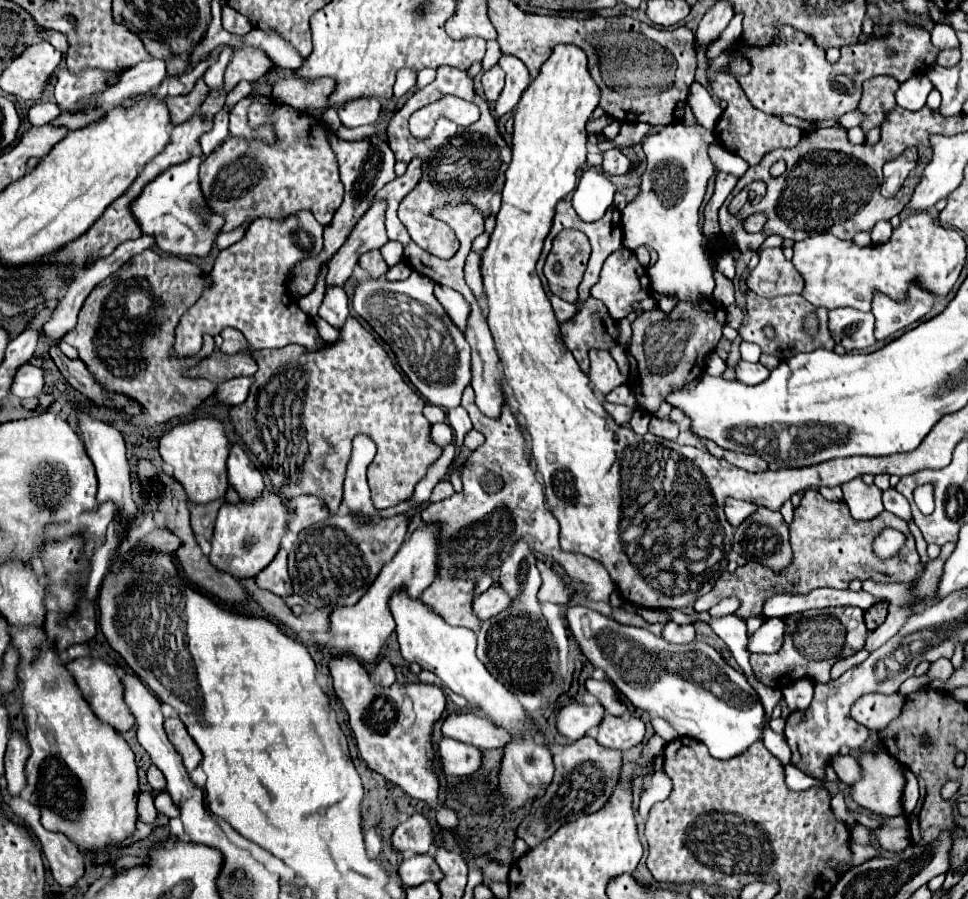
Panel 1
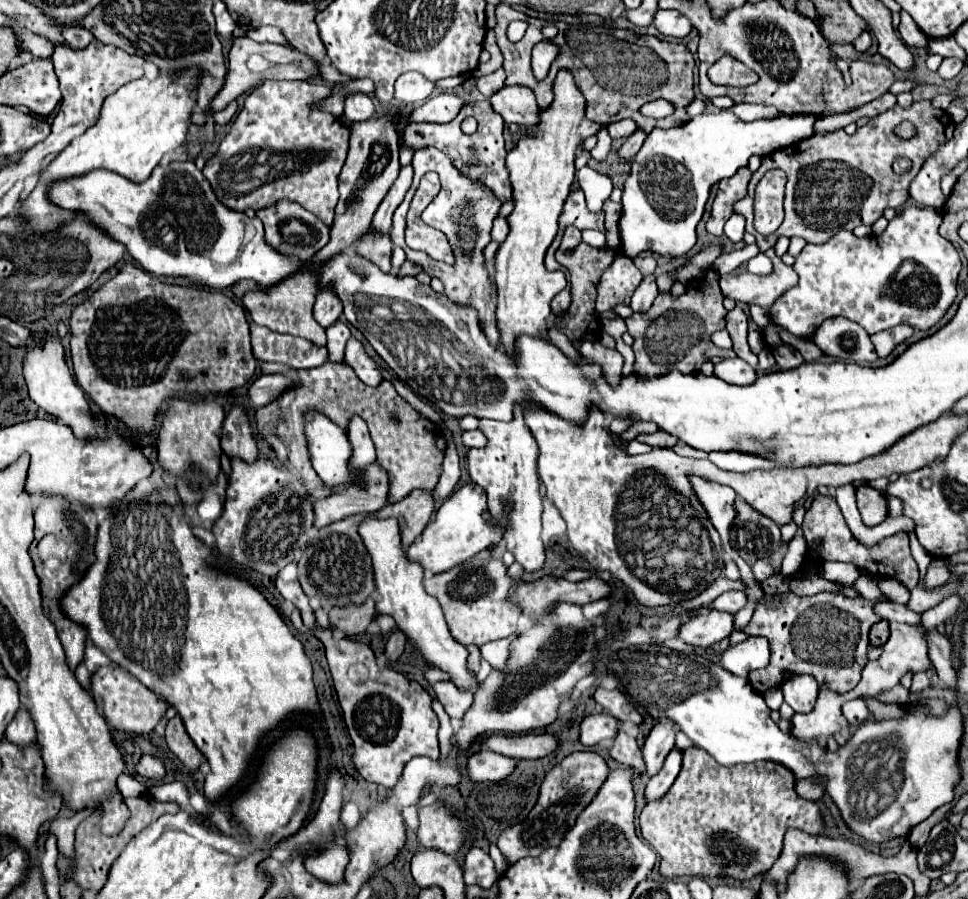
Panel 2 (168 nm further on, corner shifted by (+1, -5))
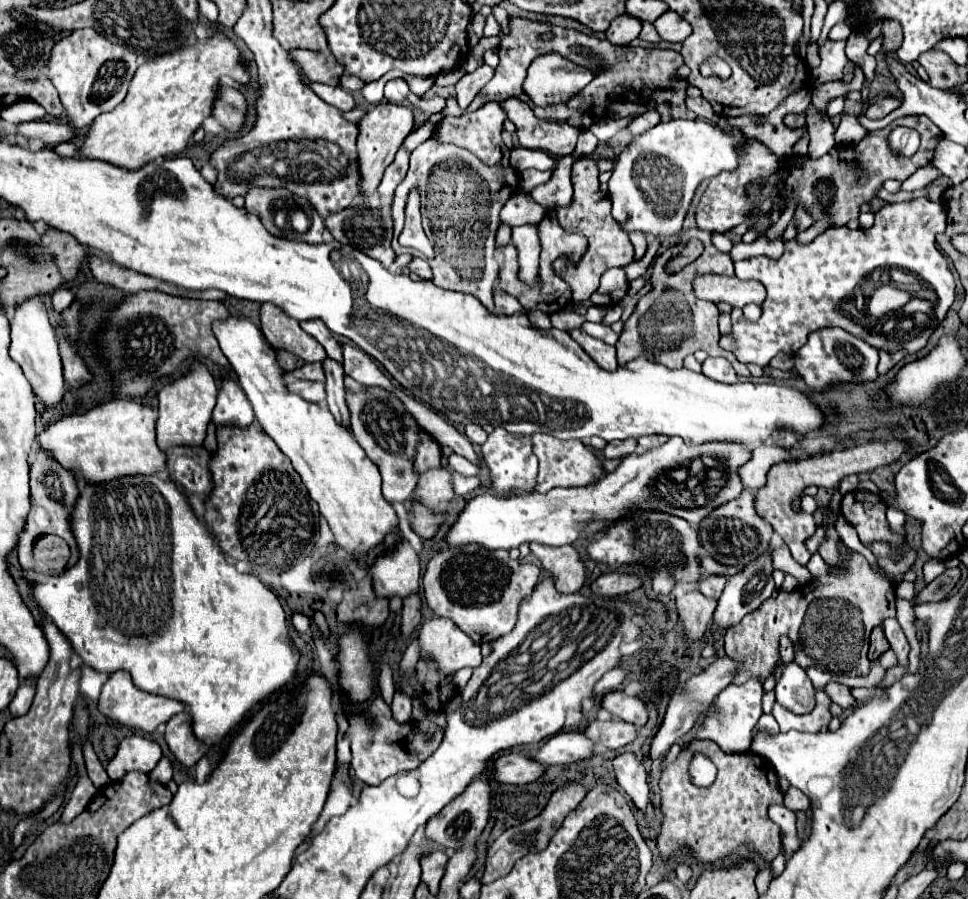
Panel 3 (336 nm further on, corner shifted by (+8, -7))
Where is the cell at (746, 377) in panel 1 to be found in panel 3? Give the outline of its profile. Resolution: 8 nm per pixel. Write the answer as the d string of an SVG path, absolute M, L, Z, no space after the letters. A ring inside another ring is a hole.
M708 357L704 363L702 363L702 373L714 381L720 381L720 383L738 383L738 375L736 371L732 369L732 365L724 359L724 357Z

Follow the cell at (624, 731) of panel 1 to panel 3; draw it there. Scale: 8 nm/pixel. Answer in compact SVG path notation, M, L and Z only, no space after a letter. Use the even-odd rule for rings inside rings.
M622 753L614 759L614 773L622 791L630 795L630 799L640 811L646 813L650 805L650 789L644 765L632 753Z

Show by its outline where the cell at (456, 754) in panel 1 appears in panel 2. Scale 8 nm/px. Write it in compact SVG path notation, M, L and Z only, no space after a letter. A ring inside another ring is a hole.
M477 751L467 759L467 775L471 781L501 781L513 767L515 759L493 751Z

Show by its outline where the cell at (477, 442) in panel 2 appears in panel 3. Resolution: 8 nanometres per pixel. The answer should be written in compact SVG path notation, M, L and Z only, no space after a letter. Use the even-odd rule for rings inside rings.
M468 423L468 425L466 425L466 437L468 437L474 445L484 445L488 433L486 433L480 425L476 425L476 423Z

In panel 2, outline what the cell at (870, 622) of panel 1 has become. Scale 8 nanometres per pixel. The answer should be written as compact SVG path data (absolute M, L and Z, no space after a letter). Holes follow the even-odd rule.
M881 619L881 621L877 621L877 623L871 627L871 631L869 631L869 641L871 641L873 647L879 647L879 645L883 645L883 643L887 641L887 637L889 637L889 623L887 623L885 619Z

